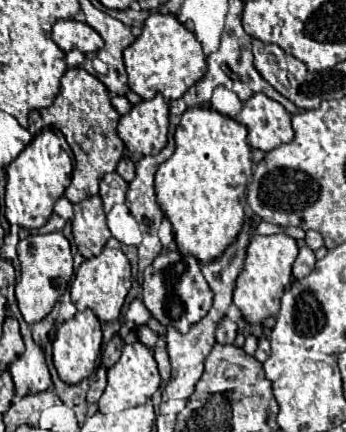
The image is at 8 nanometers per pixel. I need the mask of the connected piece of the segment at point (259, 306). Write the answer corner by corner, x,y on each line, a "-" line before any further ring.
284,232
272,234
272,236
254,234
250,238
244,270
238,276
236,290
234,290
234,304
240,308
240,312
244,314
244,318
248,322
260,324
262,320
278,314
284,288
292,280
292,264
294,264
296,256
298,256
298,244
292,236
288,236

